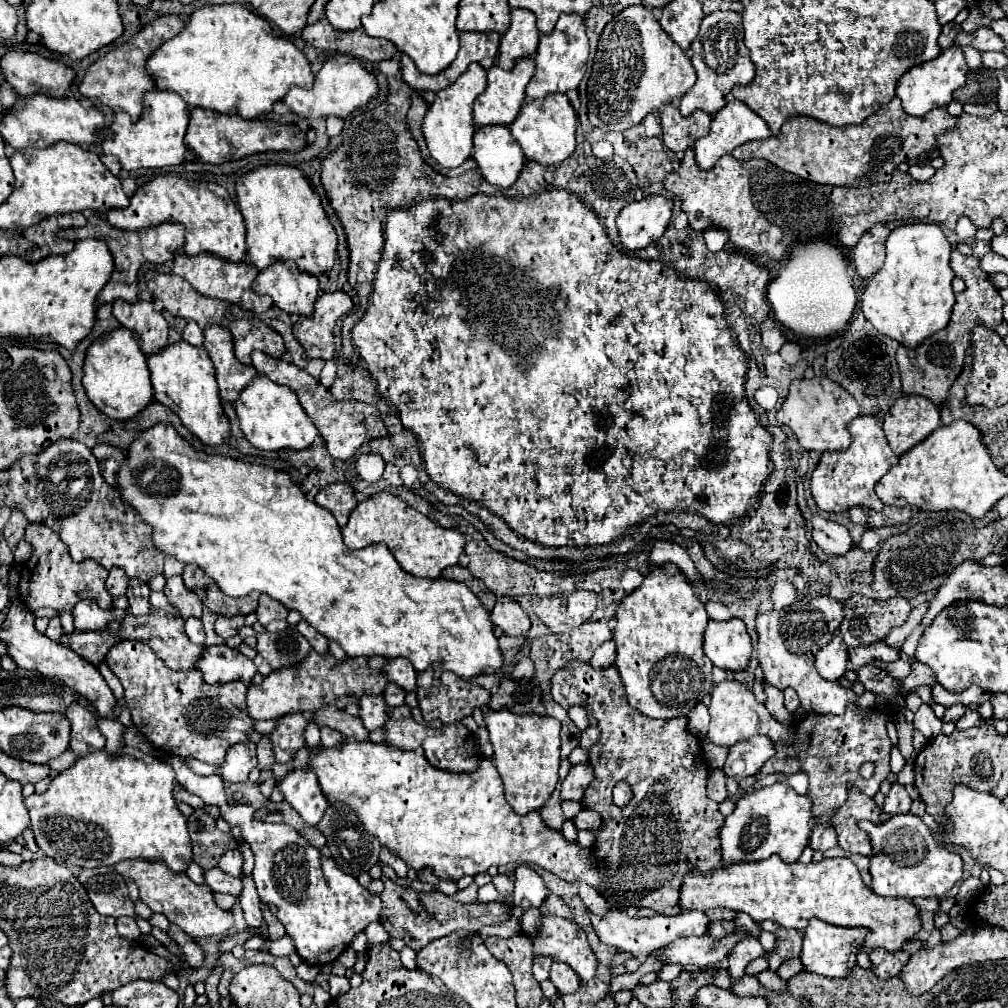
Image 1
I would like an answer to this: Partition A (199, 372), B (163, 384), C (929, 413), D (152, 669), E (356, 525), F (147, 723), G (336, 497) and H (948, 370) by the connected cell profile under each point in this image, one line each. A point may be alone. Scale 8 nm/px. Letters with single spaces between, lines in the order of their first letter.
A B
C
D F
E
G
H

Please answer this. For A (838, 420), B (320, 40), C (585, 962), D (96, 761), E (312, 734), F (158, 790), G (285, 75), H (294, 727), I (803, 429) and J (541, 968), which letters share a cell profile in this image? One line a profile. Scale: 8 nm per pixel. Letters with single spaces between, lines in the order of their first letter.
A I
B
C
D F
E
G
H
J

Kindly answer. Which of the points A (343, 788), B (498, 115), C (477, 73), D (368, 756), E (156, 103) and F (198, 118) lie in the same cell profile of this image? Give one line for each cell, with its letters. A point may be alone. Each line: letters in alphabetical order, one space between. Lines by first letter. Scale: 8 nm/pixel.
A D
B
C
E
F

